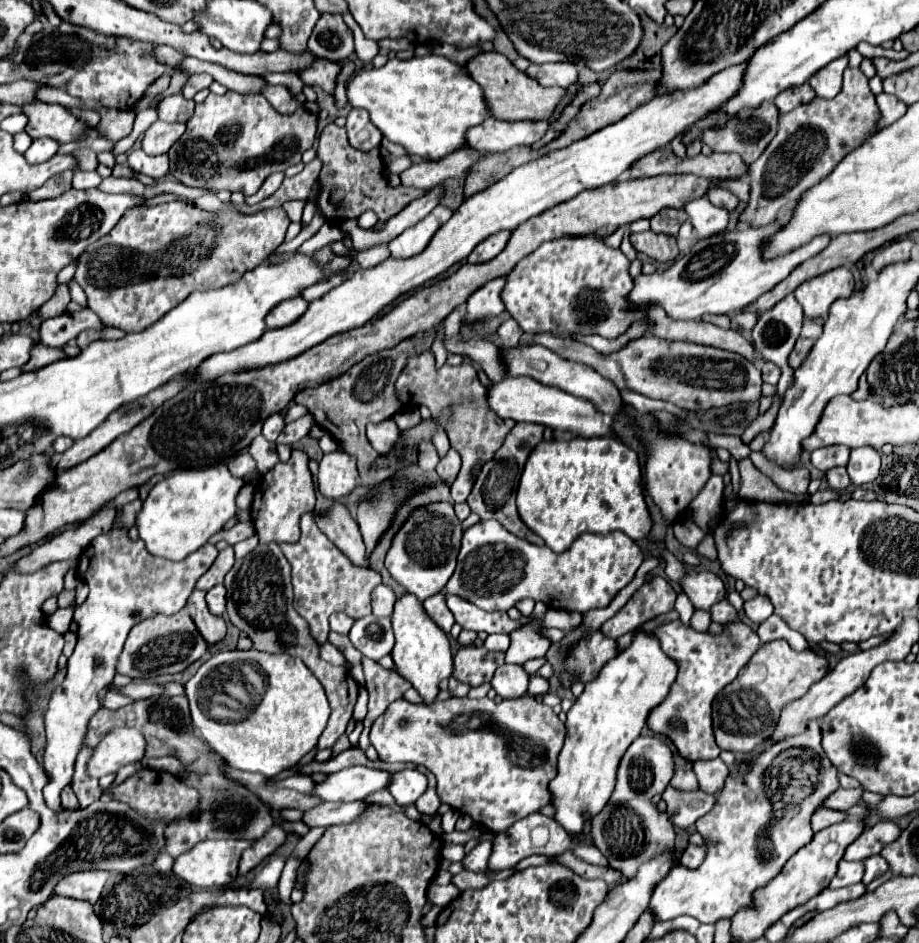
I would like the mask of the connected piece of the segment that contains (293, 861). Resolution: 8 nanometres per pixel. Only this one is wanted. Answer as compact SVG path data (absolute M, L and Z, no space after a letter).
M289 855L287 857L287 863L285 863L285 869L283 869L283 873L281 873L281 879L279 879L279 893L277 893L277 897L279 897L279 901L283 903L283 905L291 905L291 899L289 899L289 895L291 895L291 891L293 891L293 885L295 885L295 879L297 879L297 867L303 863L303 859L299 859L299 857L293 857L293 855Z

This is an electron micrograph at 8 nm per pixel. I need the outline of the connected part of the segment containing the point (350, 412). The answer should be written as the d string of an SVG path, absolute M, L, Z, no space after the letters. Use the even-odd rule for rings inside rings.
M425 335L423 339L407 339L401 341L399 345L395 345L393 349L385 349L379 351L375 355L365 357L363 361L359 361L357 365L353 365L345 375L335 377L315 389L303 389L301 393L295 395L295 403L305 405L309 409L309 413L315 417L315 423L329 431L337 443L341 443L343 451L357 457L357 469L361 475L361 483L365 487L377 485L383 479L389 479L391 475L395 475L399 469L377 469L373 467L373 461L379 457L377 451L369 445L367 437L365 437L365 427L367 423L381 423L385 419L391 419L399 409L401 403L395 397L395 379L399 377L401 369L405 367L407 357L411 355L419 355L423 351L427 351L431 347L433 335ZM357 427L357 431L355 431Z

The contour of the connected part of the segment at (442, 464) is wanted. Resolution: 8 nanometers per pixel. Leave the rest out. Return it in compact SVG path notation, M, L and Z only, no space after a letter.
M449 449L449 453L445 457L441 457L441 461L437 465L437 475L439 475L439 479L443 479L443 483L451 485L459 473L459 467L461 467L459 453L455 449Z

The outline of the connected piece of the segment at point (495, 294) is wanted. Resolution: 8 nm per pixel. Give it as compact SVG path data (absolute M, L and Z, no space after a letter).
M505 277L493 279L479 287L467 301L467 321L483 319L483 317L495 317L505 311L505 305L501 301L501 291L505 287Z

